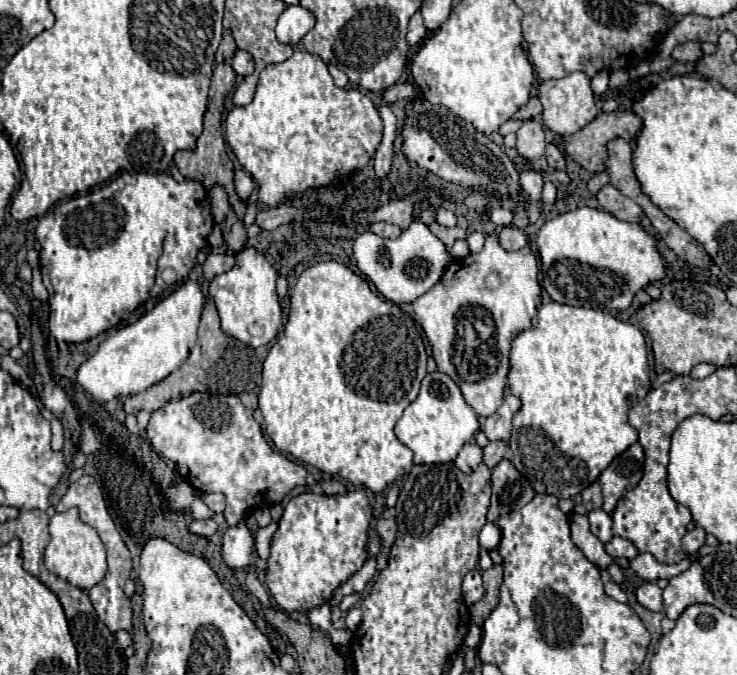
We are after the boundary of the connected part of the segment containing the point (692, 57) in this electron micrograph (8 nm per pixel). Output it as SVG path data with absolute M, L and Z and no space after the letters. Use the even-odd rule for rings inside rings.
M686 41L686 43L678 43L672 51L672 57L676 61L698 61L702 57L702 51L698 47L698 43L694 41Z

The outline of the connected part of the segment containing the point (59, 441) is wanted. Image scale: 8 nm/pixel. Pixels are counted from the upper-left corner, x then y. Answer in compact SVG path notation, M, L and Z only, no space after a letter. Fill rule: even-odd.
M54 418L51 421L51 447L54 451L59 451L63 447L64 435L63 435L63 426L61 421L58 418Z

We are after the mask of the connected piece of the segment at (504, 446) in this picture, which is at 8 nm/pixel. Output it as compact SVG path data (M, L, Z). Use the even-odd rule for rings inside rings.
M490 441L484 447L484 463L492 469L500 459L506 457L506 451L508 451L508 443L506 441Z

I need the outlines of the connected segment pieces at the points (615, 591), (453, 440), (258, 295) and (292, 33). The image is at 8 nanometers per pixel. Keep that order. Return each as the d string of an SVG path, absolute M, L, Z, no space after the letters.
M602 571L602 581L604 581L605 593L608 596L612 597L616 601L628 604L628 598L626 594L621 590L619 585L617 585L615 582L611 582L612 579L610 579L608 571Z
M442 371L426 373L420 385L418 397L404 409L404 415L396 423L396 437L414 453L414 463L448 463L454 461L464 443L468 443L478 431L478 417L468 407L462 397L460 387L452 381L450 375Z
M254 247L238 253L238 263L212 279L210 297L216 303L222 331L252 347L268 345L282 327L282 307L276 295L276 269Z
M288 5L276 23L276 37L280 43L296 45L300 39L314 27L314 15L312 11L304 9L302 5Z

